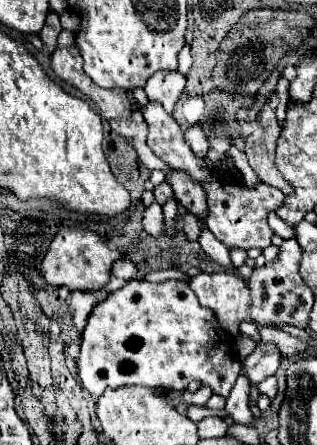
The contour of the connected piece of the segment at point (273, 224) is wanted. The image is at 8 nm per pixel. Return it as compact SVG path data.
M274 211L268 215L268 224L274 233L281 236L284 240L295 237L294 230L283 222Z

